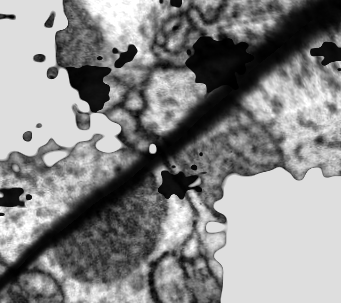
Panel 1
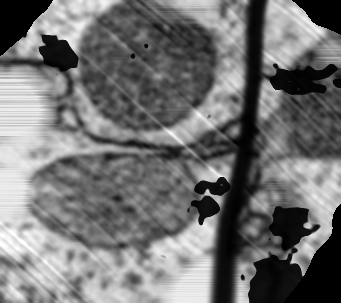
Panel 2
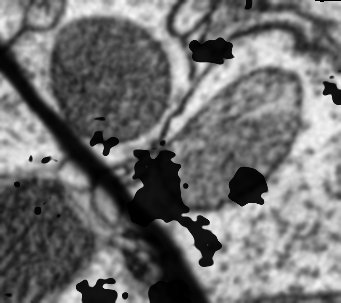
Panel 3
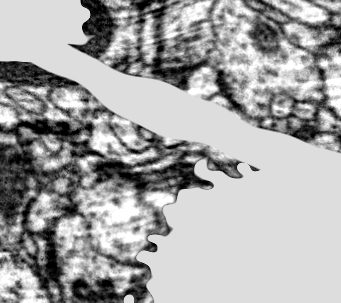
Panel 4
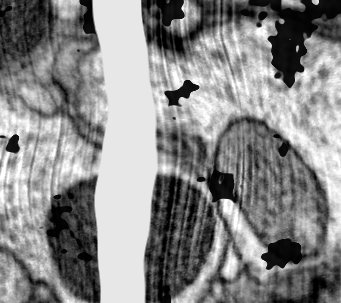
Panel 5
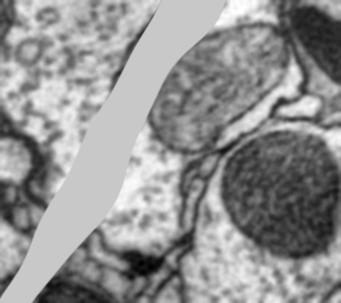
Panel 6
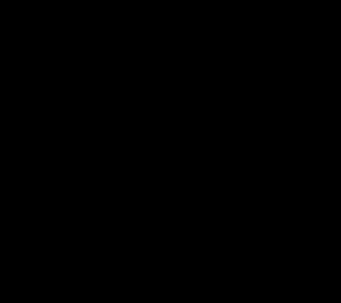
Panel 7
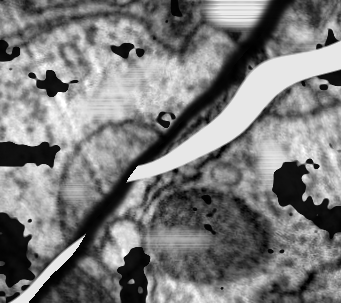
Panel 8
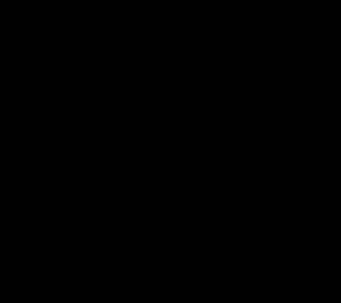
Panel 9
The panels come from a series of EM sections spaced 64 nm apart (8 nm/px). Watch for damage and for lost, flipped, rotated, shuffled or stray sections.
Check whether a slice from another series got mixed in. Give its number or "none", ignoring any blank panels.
4

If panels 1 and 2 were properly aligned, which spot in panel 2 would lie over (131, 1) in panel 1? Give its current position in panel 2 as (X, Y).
(320, 199)

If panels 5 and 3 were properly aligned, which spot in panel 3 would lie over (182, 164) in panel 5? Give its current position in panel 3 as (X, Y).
(125, 153)

